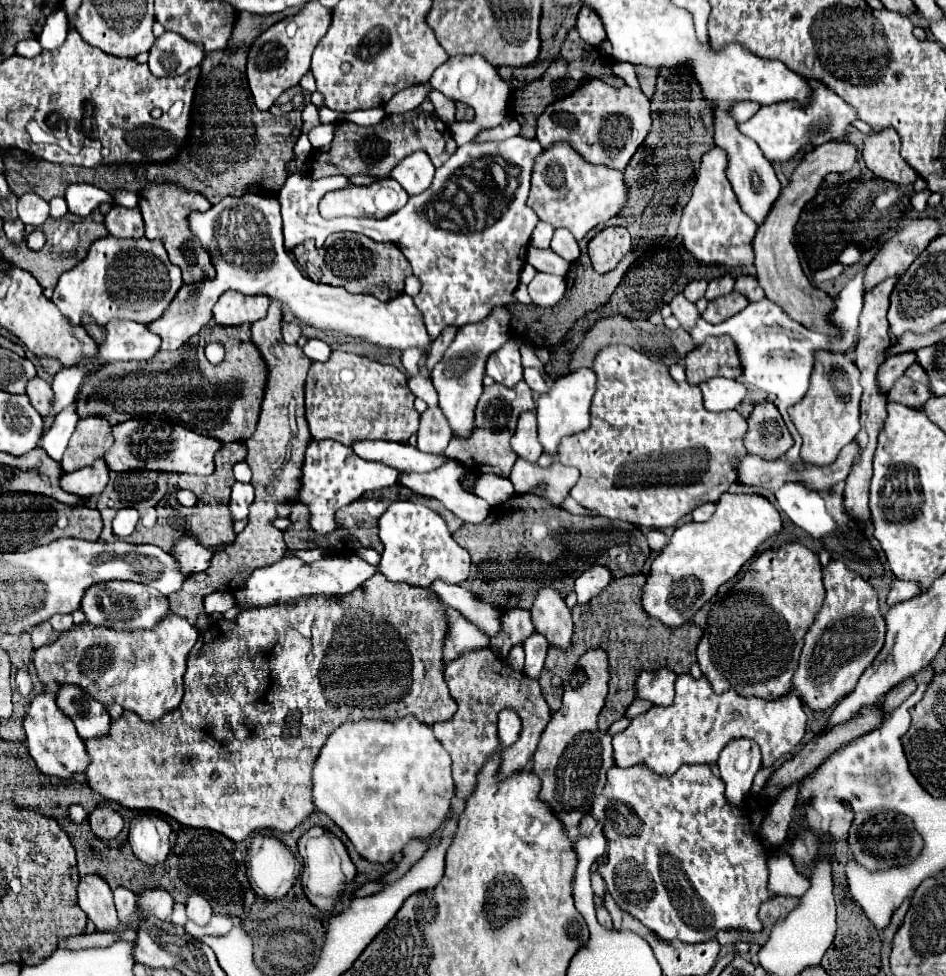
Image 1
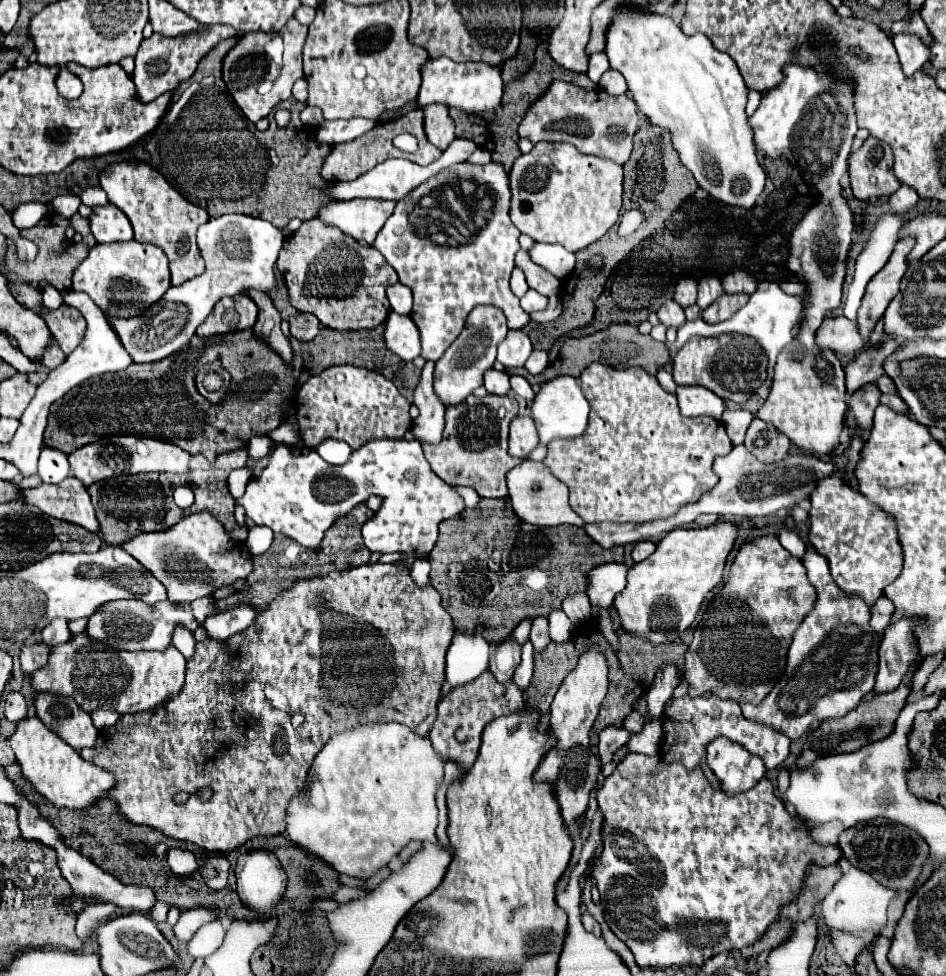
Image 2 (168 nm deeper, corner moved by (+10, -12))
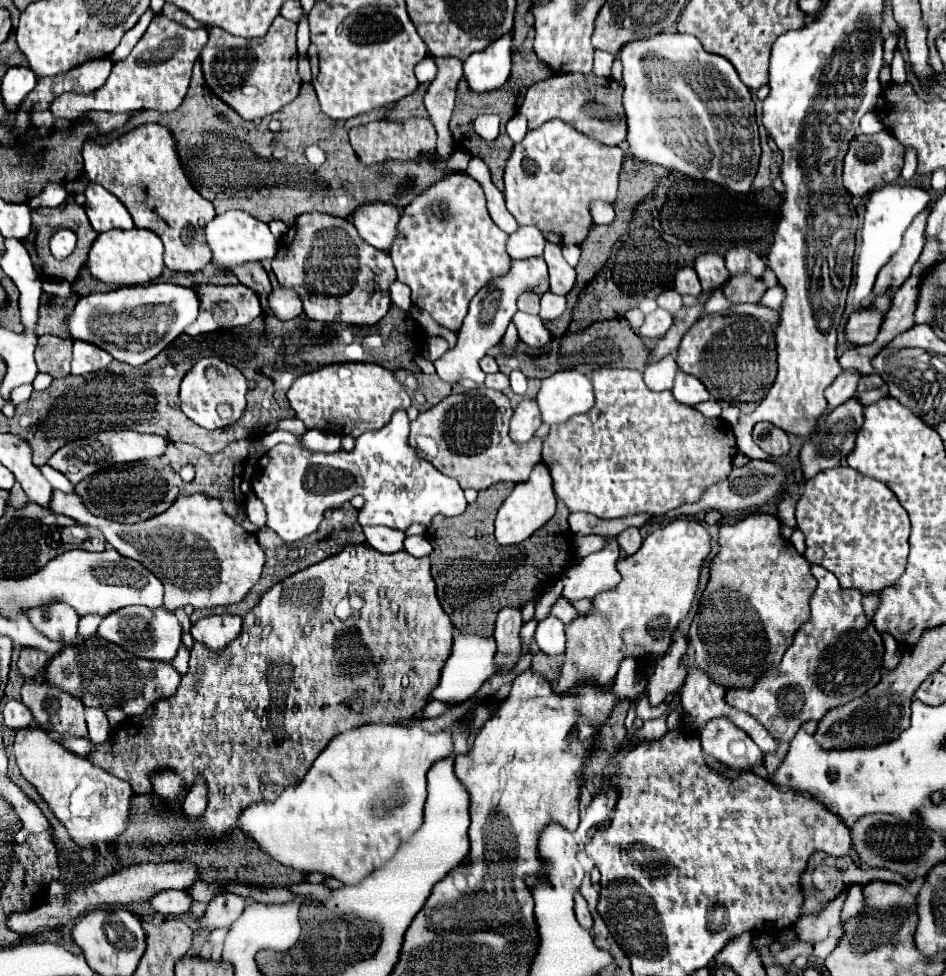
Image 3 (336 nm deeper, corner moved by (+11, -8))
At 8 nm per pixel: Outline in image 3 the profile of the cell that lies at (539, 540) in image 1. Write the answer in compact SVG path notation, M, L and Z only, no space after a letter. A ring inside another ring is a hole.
M493 485L485 491L479 493L477 501L467 505L467 511L459 517L435 517L433 525L427 529L427 539L433 545L431 557L431 575L437 583L437 597L445 609L445 613L451 617L453 625L469 635L481 635L481 637L491 637L495 631L495 621L497 613L503 607L515 607L523 609L525 603L529 601L539 601L541 593L559 579L559 575L565 571L565 565L573 565L575 561L575 545L573 545L573 533L565 531L565 527L555 525L553 529L545 527L545 533L541 529L533 533L529 539L523 543L503 547L497 545L495 535L493 535L493 523L497 509L503 503L503 485Z

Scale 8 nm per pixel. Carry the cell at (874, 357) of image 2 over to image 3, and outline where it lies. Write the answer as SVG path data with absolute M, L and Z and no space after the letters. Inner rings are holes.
M847 369L847 371L843 371L835 381L833 381L833 385L829 385L829 389L825 389L825 397L827 397L827 401L829 401L829 409L827 409L827 413L829 411L833 411L835 407L839 407L841 403L845 403L847 399L851 399L853 395L855 395L855 387L857 387L857 383L861 381L861 373L857 371L857 369Z

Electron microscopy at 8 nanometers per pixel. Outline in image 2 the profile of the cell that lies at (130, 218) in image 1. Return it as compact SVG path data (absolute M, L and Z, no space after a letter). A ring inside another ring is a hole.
M114 203L94 207L92 215L88 219L90 219L92 235L98 243L132 241L134 239L128 217Z

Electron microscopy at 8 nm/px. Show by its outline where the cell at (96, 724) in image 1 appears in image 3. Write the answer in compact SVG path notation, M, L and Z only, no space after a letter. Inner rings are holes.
M25 681L21 701L31 709L35 723L55 735L87 737L83 703L45 681Z

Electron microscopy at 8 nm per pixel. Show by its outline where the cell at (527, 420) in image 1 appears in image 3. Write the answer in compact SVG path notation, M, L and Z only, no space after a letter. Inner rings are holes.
M523 399L511 417L509 435L515 443L527 443L541 425L541 415L533 399Z

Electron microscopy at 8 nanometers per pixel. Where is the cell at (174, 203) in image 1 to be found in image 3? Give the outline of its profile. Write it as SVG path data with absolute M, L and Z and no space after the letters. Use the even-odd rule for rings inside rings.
M155 123L141 125L109 145L89 141L83 149L83 161L89 181L101 183L113 193L131 213L135 227L151 229L163 241L167 269L195 273L211 261L205 225L215 217L215 209L211 201L197 195L189 185L167 127Z

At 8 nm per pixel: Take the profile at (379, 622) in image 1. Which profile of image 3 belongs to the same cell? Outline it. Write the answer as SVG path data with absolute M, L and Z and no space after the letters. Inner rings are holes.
M349 545L341 553L337 553L333 557L327 557L321 563L315 563L315 565L311 565L311 567L307 567L307 569L291 575L291 577L287 577L285 581L273 585L271 589L267 589L265 595L261 597L261 601L243 617L243 631L241 631L239 639L241 639L239 653L229 653L229 645L225 649L221 649L219 653L215 653L207 645L195 641L193 647L191 647L189 671L183 675L183 679L181 679L181 683L177 687L177 693L173 697L155 701L147 709L145 715L137 715L137 717L125 719L119 725L123 729L115 731L109 737L107 745L99 745L99 747L95 745L93 753L89 755L91 763L99 765L101 769L113 773L119 779L125 779L133 787L133 793L147 795L153 801L153 805L157 805L157 817L165 825L177 829L177 833L183 835L183 837L195 835L197 829L199 829L199 823L201 823L201 829L203 829L205 837L215 837L215 839L219 839L219 837L227 835L229 831L237 829L237 821L243 815L243 811L247 809L247 805L251 807L255 803L271 803L271 801L275 801L281 795L281 791L287 785L293 785L293 783L301 781L301 777L305 777L305 773L309 771L309 767L313 765L317 755L325 749L325 745L337 733L341 733L345 729L351 729L351 727L357 727L357 725L363 725L363 723L399 723L403 719L415 719L417 713L421 713L425 709L425 705L429 703L431 691L437 687L439 677L441 677L441 669L443 669L445 661L449 659L451 645L453 645L453 623L449 621L449 615L441 609L441 603L437 599L435 581L433 581L431 571L429 571L429 557L415 559L415 557L409 557L409 553L405 553L405 551L399 551L399 553L393 553L393 555L383 555L383 553L379 553L379 551L371 549L371 547L365 547L365 545ZM339 605L341 607L343 605L351 605L351 611L345 615L345 619L337 613ZM361 619L365 621L365 625L359 623ZM373 623L375 623L375 627L373 627ZM163 769L171 769L177 775L181 775L181 779L185 781L187 789L193 787L197 777L203 777L207 781L209 803L207 803L203 815L195 817L195 821L189 819L183 813L183 809L181 809L183 801L181 799L165 801L161 797L153 797L151 773L153 771L163 771Z

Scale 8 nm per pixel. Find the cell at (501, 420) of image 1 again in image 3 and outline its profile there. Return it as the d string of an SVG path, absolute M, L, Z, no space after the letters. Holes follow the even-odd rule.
M479 387L467 393L449 395L439 405L421 411L411 423L409 443L433 463L443 475L459 481L463 489L483 491L495 483L523 483L533 465L541 461L541 439L533 437L525 445L517 445L509 437L509 419L513 409L507 395L495 389Z

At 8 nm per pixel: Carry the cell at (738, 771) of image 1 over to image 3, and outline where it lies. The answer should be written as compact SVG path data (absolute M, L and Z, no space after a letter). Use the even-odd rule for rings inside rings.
M713 719L713 721L709 721L709 725L705 725L705 729L701 729L699 737L701 737L703 751L711 753L717 761L721 761L723 765L727 765L731 769L751 771L755 765L763 763L763 751L747 737L745 731L737 729L729 719Z

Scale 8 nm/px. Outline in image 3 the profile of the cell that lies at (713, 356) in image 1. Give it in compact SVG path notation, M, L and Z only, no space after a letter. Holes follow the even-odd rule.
M701 317L681 339L677 365L683 373L697 377L715 401L761 401L777 375L777 351L773 327L753 317Z

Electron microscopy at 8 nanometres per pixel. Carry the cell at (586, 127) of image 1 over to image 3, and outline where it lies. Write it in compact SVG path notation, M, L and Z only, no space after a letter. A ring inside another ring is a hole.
M593 73L553 75L551 79L537 81L527 89L519 113L527 117L529 129L537 129L551 119L561 119L563 123L571 125L573 129L591 139L597 139L605 145L621 145L627 139L627 121L621 95L623 95L621 85L609 77L597 77Z

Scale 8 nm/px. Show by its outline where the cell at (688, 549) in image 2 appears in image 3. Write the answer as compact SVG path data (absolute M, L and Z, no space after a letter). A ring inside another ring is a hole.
M675 519L649 533L635 555L617 563L623 577L621 583L615 589L593 597L593 611L565 627L565 663L553 689L557 693L567 693L567 689L583 683L607 685L615 677L621 657L665 653L677 625L691 611L699 589L699 575L709 551L711 535L697 521Z

